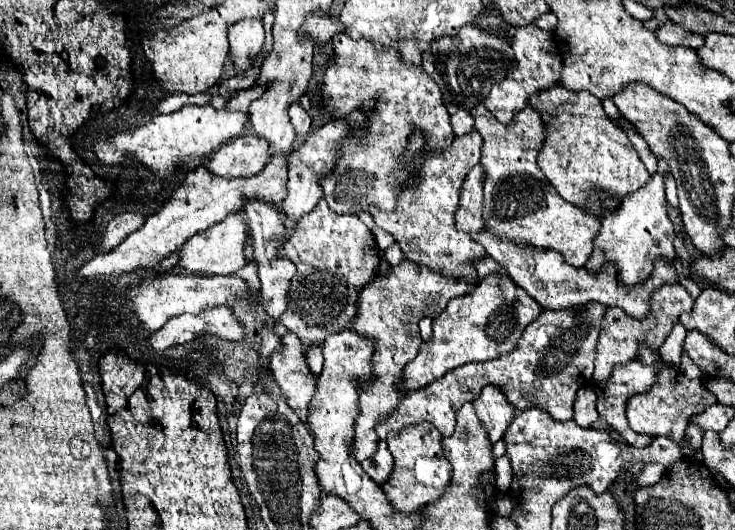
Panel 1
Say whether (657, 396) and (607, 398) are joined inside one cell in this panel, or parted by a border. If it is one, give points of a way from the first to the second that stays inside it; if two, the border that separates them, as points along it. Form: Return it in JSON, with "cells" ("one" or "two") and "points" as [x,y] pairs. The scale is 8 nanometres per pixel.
{"cells":"two","points":[[630,425],[625,410],[628,401],[634,395],[648,392],[651,384],[656,382],[657,374],[661,372],[661,369]]}

